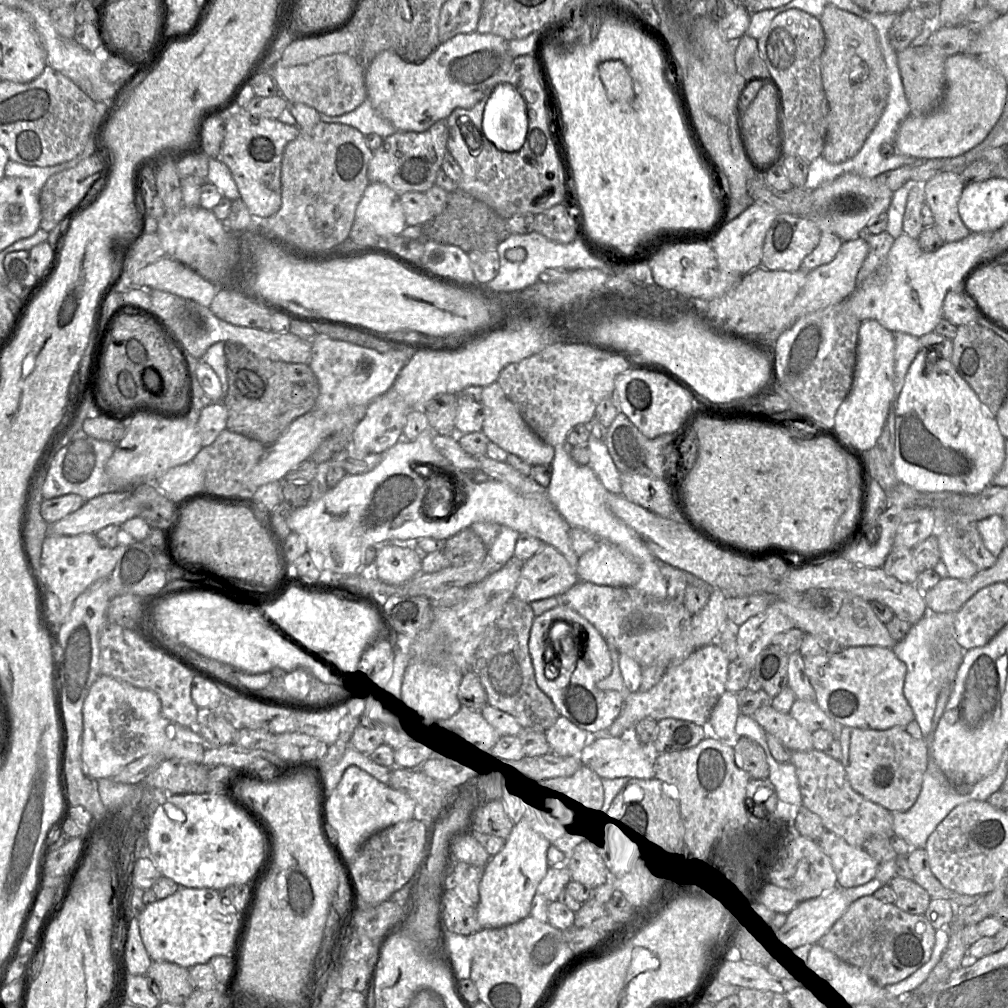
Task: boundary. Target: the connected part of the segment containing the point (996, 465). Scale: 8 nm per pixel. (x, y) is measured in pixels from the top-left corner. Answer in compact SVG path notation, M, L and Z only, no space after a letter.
M920 350L911 363L895 409L893 470L897 480L919 492L978 493L992 484L1005 457L1006 438L995 415L981 403L970 385L958 374L951 360L930 362Z

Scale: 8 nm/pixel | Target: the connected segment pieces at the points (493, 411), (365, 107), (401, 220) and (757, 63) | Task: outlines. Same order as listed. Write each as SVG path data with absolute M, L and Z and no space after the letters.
M493 382L482 391L482 401L485 409L485 419L482 431L488 439L504 449L508 454L514 454L532 466L550 464L554 456L554 448L543 441L523 420L519 410L506 396L501 386Z
M367 98L358 108L349 113L340 116L328 116L320 113L320 118L322 122L351 126L365 137L377 134L385 139L397 132L392 123L384 118Z
M369 183L356 208L356 220L370 226L380 238L401 236L407 226L400 197L382 183Z
M747 34L736 44L735 65L738 73L745 79L771 81L768 68L759 54L757 39Z

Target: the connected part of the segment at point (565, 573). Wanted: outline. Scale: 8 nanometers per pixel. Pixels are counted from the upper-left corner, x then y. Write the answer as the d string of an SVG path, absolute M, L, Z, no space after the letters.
M544 544L532 558L523 562L520 577L513 596L517 599L532 603L533 601L560 596L578 581L578 576L571 568L566 557L555 547Z

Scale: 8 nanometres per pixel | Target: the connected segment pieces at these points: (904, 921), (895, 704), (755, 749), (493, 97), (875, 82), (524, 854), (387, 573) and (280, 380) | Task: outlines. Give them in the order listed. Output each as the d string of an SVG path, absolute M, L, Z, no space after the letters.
M872 895L863 896L849 906L842 917L820 939L825 949L860 968L879 984L896 984L926 964L935 944L936 929L925 915L910 914L896 903Z
M847 647L837 653L803 658L818 705L828 717L843 727L882 730L893 726L906 727L915 719L904 695L907 666L892 648Z
M740 737L734 745L736 762L754 779L766 779L770 774L770 767L764 749L751 738Z
M498 84L487 98L482 129L486 138L504 152L518 151L527 132L526 104L509 84Z
M828 5L819 21L825 36L821 75L829 108L822 156L830 163L842 163L861 149L875 127L886 107L890 84L877 32L868 20Z
M515 824L502 849L484 866L479 883L476 918L480 929L496 929L522 921L529 909L537 887L547 873L546 853L525 836Z
M392 540L392 542L383 542L388 543L388 545L381 548L377 553L375 559L377 578L389 584L398 584L410 580L411 578L422 573L423 554L417 549L416 542L417 540Z
M225 343L228 391L223 398L223 404L228 410L227 429L268 446L274 443L294 420L314 410L320 393L318 378L309 364L273 361L255 355L241 344Z

